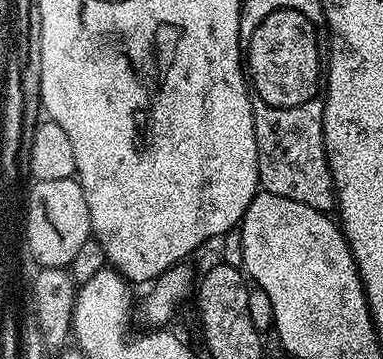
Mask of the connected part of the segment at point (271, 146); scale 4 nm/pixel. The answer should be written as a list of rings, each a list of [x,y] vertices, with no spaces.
[[[318,81],[312,95],[292,111],[270,111],[258,99],[250,99],[256,126],[258,145],[258,177],[260,187],[274,197],[290,197],[310,205],[310,209],[331,212],[336,205],[332,189],[332,174],[328,168],[328,154],[324,148],[324,96],[328,81]]]

